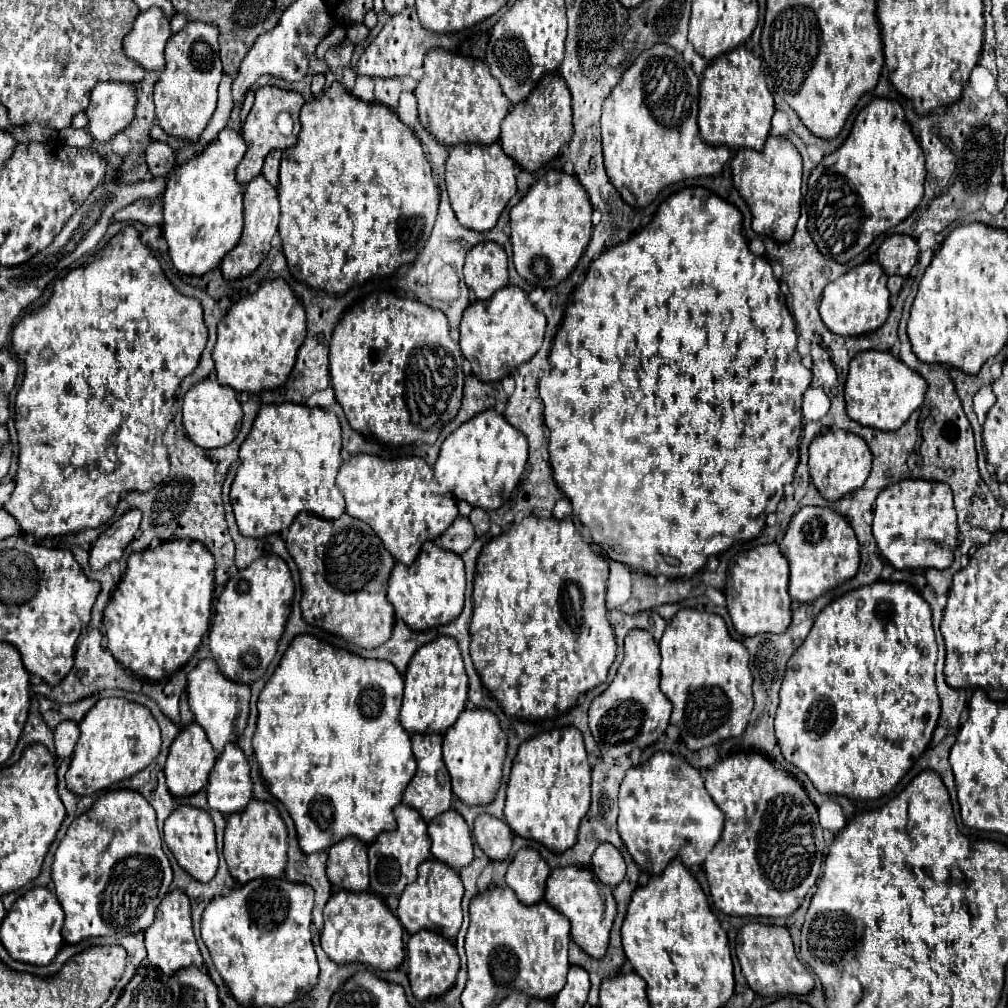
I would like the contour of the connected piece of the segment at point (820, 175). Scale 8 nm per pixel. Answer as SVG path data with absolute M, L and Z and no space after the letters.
M872 99L858 113L844 145L838 147L834 153L826 155L808 177L808 231L818 251L838 263L848 263L850 259L860 255L878 235L896 227L918 207L924 195L924 177L924 155L910 127L906 125L904 109L896 101Z

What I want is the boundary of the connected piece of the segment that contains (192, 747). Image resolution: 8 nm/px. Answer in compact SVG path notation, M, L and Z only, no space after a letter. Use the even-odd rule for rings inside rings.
M190 723L188 727L184 727L178 733L178 737L170 745L168 761L166 761L166 767L164 767L166 785L168 785L170 793L176 795L176 797L190 797L190 795L202 791L208 783L208 775L210 775L214 763L216 763L216 753L212 749L204 729L198 723Z

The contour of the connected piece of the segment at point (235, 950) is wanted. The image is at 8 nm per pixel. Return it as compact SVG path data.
M284 877L278 879L254 879L246 885L234 887L228 895L214 897L202 915L202 941L210 951L212 963L230 987L232 997L240 1005L256 1007L284 1007L304 993L312 991L318 983L318 961L312 947L310 923L312 923L314 891L310 885L292 883Z

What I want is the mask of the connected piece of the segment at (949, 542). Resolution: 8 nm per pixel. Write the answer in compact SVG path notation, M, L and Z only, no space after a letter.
M904 479L880 491L874 503L872 533L880 553L896 569L948 569L958 545L956 509L946 483Z

